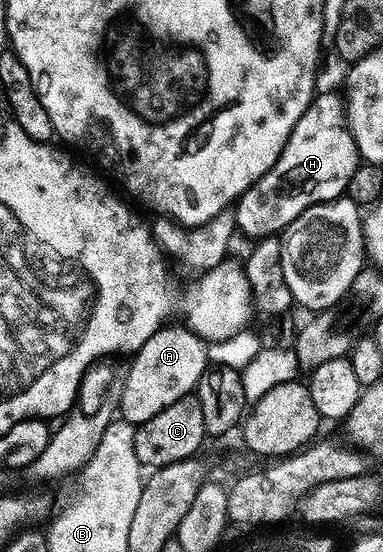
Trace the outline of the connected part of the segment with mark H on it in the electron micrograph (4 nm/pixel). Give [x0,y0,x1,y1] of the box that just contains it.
[233,92,360,239]

